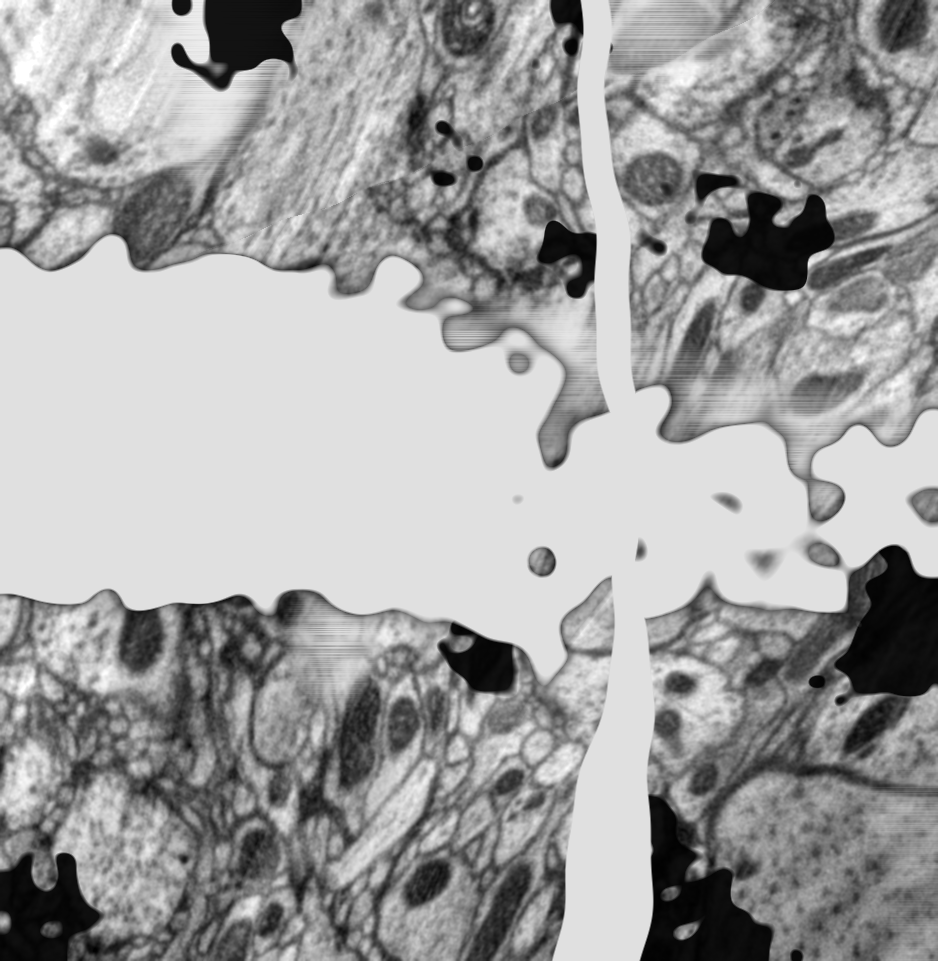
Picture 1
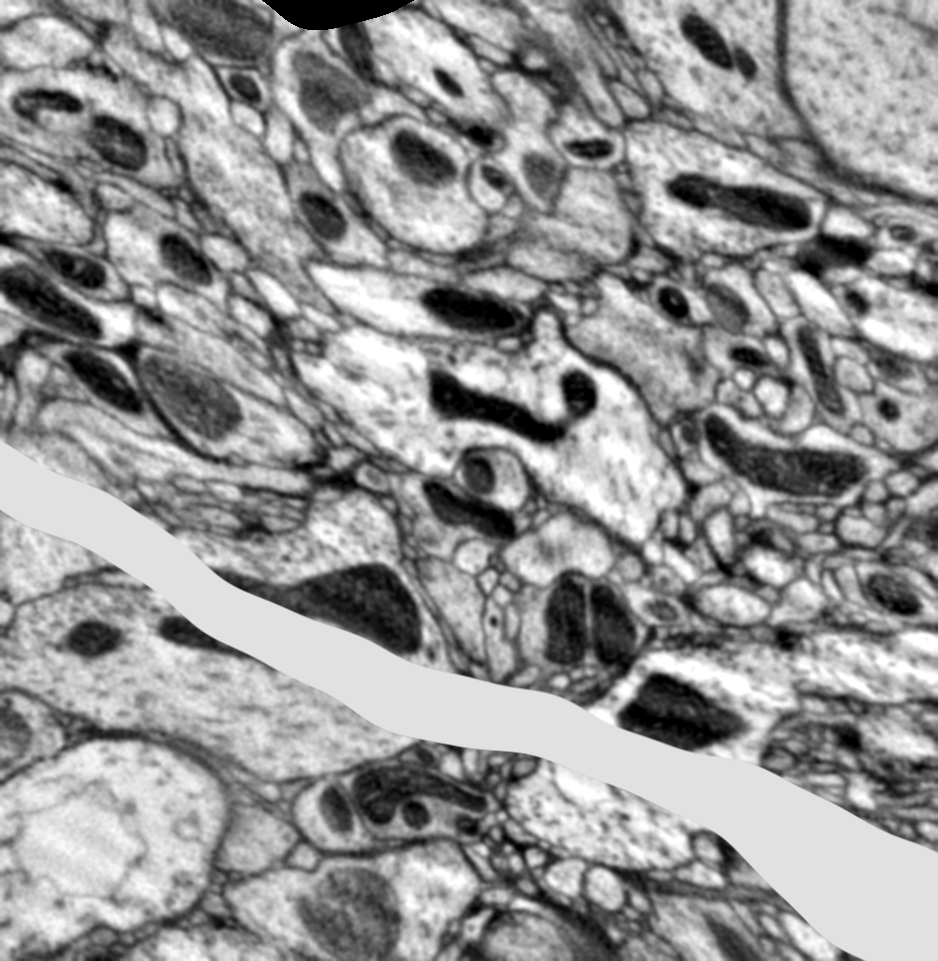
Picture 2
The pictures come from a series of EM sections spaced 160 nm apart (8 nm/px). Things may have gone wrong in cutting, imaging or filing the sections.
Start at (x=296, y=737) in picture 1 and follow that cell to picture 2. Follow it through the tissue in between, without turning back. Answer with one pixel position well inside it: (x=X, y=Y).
(x=743, y=608)

